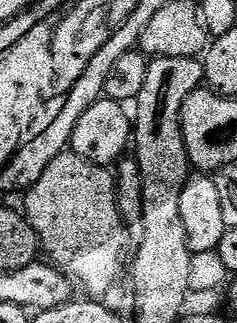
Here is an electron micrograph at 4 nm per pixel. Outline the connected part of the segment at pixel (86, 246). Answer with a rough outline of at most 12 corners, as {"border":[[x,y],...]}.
{"border":[[65,153],[27,188],[43,254],[89,296],[120,275],[109,168]]}

